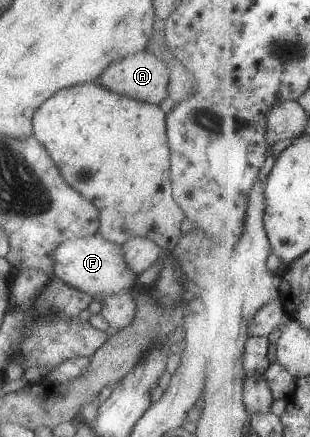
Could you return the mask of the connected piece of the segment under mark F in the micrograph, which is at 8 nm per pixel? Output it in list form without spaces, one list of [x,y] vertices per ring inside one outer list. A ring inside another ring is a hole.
[[[98,233],[63,240],[63,243],[51,252],[51,260],[53,260],[53,268],[51,268],[53,277],[91,297],[129,292],[137,286],[136,275],[131,270],[127,270],[127,264],[123,260],[121,245],[104,240]]]

